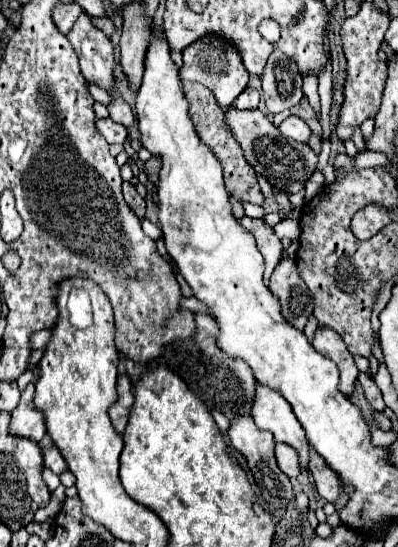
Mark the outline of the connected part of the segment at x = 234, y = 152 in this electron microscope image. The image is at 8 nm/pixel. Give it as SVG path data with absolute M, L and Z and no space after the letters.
M196 89L198 93L194 93L194 97L190 97L190 117L194 119L194 127L200 135L200 139L216 153L218 161L222 163L224 167L224 183L226 183L226 189L228 193L238 199L238 201L250 201L250 203L256 203L256 205L262 205L264 197L262 197L262 191L256 183L256 177L254 177L254 169L250 163L246 163L244 159L244 153L242 153L242 147L240 143L234 139L230 127L226 125L224 121L224 111L218 107L218 101L212 97L212 93L208 89Z

